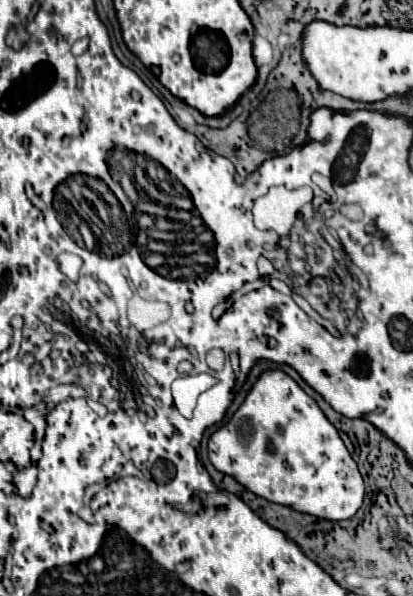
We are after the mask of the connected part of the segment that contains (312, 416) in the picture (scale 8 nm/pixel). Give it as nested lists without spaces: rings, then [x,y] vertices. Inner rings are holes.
[[[267,370],[257,378],[231,420],[209,436],[207,450],[209,460],[217,470],[237,478],[237,482],[241,482],[253,494],[269,502],[289,506],[297,512],[325,520],[347,520],[353,518],[363,504],[363,478],[357,470],[355,460],[339,438],[339,432],[325,418],[317,402],[307,396],[303,388],[283,370]]]

